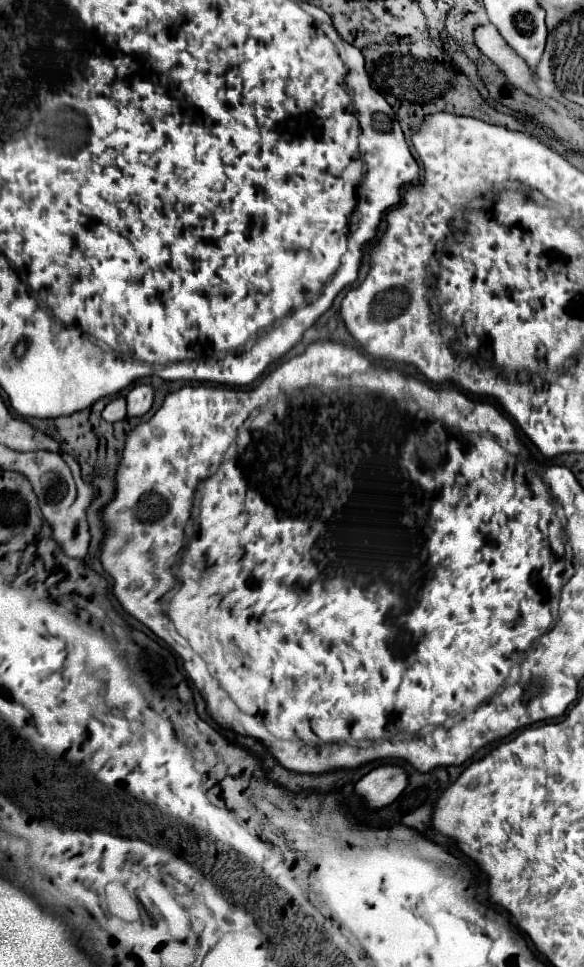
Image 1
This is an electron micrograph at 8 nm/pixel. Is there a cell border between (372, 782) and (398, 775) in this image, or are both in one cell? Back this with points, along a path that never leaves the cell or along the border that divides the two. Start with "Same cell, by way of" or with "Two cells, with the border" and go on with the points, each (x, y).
Same cell, by way of (387, 773)

